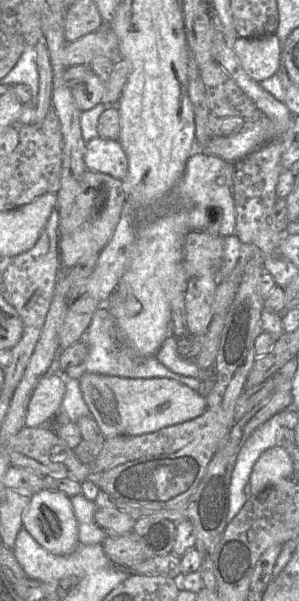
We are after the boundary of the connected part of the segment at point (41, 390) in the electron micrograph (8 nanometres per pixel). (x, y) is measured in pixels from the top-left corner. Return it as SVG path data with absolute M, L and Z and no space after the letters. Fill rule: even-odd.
M52 368L52 371L44 375L39 380L32 393L26 413L26 427L35 428L40 426L49 426L47 424L51 424L51 420L59 413L65 395L65 390L65 377L62 375L61 372L55 371Z

